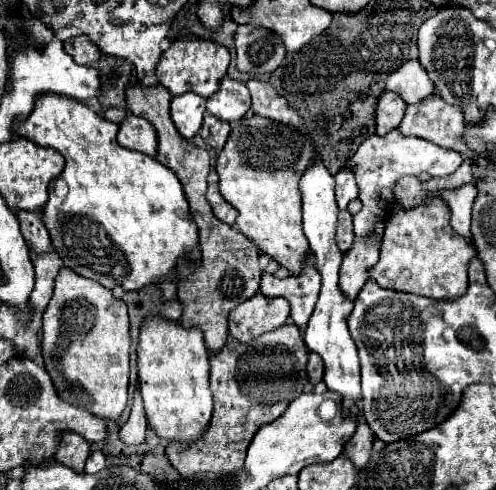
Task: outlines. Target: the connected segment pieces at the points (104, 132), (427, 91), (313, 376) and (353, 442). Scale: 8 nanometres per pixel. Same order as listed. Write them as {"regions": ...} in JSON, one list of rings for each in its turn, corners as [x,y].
{"regions":[[[[44,94],[44,98],[36,98],[36,106],[26,122],[16,124],[14,130],[18,136],[32,138],[32,142],[40,146],[54,148],[66,158],[64,172],[49,188],[48,201],[44,206],[44,224],[50,232],[52,246],[66,268],[100,282],[108,290],[120,286],[126,292],[132,292],[154,282],[178,280],[178,258],[184,258],[190,264],[200,264],[198,226],[192,220],[178,176],[146,154],[120,148],[116,142],[118,124],[100,118],[94,110],[72,98]]],[[[410,60],[390,74],[386,80],[386,90],[398,94],[406,104],[424,102],[424,98],[430,98],[436,92],[432,80],[418,60]]],[[[310,354],[310,360],[308,360],[308,378],[312,384],[318,384],[324,376],[324,362],[320,362],[320,356],[318,354]]],[[[364,418],[358,422],[358,430],[356,434],[350,438],[350,442],[344,446],[344,454],[348,454],[348,458],[352,462],[356,462],[356,466],[364,466],[370,458],[372,452],[372,442],[374,442],[374,434],[370,430],[370,426],[364,422]]]]}

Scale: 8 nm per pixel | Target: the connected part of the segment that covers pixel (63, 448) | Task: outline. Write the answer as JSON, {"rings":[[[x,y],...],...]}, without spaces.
{"rings":[[[68,432],[68,434],[64,434],[64,442],[60,442],[54,458],[60,464],[72,468],[74,472],[84,472],[84,462],[88,458],[88,454],[90,454],[90,444],[84,438],[80,438],[78,434]]]}

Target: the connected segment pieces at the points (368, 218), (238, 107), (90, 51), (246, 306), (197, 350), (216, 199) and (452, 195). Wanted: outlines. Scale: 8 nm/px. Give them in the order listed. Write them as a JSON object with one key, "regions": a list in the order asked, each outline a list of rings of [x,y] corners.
{"regions":[[[[392,130],[386,136],[370,136],[362,142],[358,152],[348,160],[352,166],[358,188],[360,188],[360,200],[362,200],[362,210],[354,216],[354,232],[356,236],[366,236],[372,230],[372,224],[376,218],[388,218],[394,210],[394,196],[392,196],[392,186],[398,178],[412,174],[420,176],[422,172],[428,172],[430,176],[450,176],[460,168],[464,158],[448,148],[436,146],[434,142],[414,138],[414,136],[402,136],[398,130]]],[[[228,76],[220,82],[220,90],[206,102],[206,110],[224,122],[242,120],[250,106],[252,100],[246,84],[232,80]]],[[[76,36],[72,40],[66,40],[64,42],[64,48],[74,58],[76,64],[90,66],[90,64],[94,64],[100,58],[98,46],[88,36]]],[[[258,292],[228,314],[228,328],[236,340],[250,342],[264,332],[280,328],[288,316],[290,304],[286,298],[264,298]]],[[[162,316],[146,320],[138,342],[138,376],[146,420],[158,438],[182,444],[202,438],[212,418],[212,392],[208,348],[200,330],[184,330]]],[[[216,184],[208,186],[206,198],[208,198],[208,202],[210,202],[210,206],[212,206],[212,212],[214,212],[214,216],[216,216],[218,220],[222,220],[222,222],[226,222],[226,224],[234,224],[238,212],[222,198],[222,194],[220,194],[220,190],[218,190]]],[[[466,184],[454,190],[430,192],[428,198],[422,198],[422,204],[428,204],[434,198],[444,200],[450,206],[450,226],[456,234],[462,234],[468,242],[472,242],[470,234],[470,220],[472,220],[472,204],[478,196],[478,188],[474,184]]]]}

